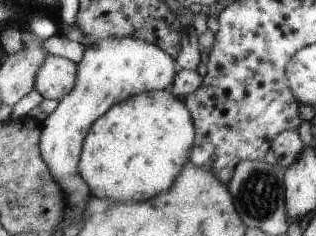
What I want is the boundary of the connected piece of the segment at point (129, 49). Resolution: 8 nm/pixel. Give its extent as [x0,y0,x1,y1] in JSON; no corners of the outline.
[40,37,178,217]

